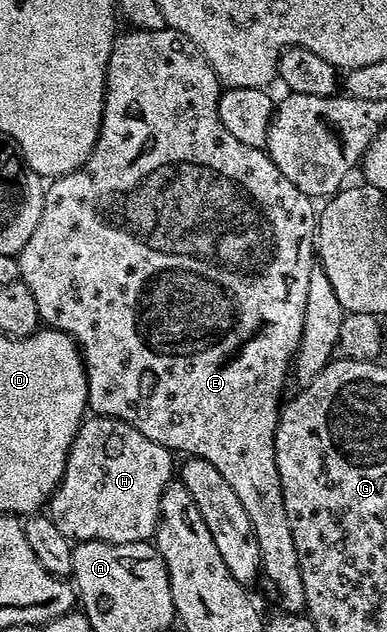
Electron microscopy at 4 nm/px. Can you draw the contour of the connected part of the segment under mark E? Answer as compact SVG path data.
M168 27L157 30L126 31L130 32L124 33L123 36L121 33L115 39L112 54L108 58L106 93L102 103L102 121L100 122L98 137L94 143L94 151L79 168L63 176L55 176L45 185L44 210L40 210L40 222L36 222L36 230L32 230L32 238L28 238L28 242L24 242L24 250L20 250L17 254L21 281L28 286L28 290L32 292L32 298L36 300L39 321L47 328L55 328L57 332L67 332L78 343L82 361L86 367L86 381L88 382L86 403L89 411L96 416L111 416L117 420L128 422L132 426L136 426L136 430L140 430L140 434L144 434L144 438L152 438L152 442L160 442L160 446L170 449L175 454L186 452L182 454L187 457L204 458L204 462L212 462L212 466L216 466L216 470L220 470L222 477L228 481L228 486L232 486L232 490L236 490L236 498L240 498L244 510L248 510L252 530L256 530L256 543L260 546L262 576L265 579L270 579L270 584L274 587L279 602L282 603L281 611L283 613L302 614L306 612L304 578L300 574L300 558L296 554L296 542L292 542L292 526L288 522L288 510L284 506L280 470L276 466L274 439L276 438L280 405L284 400L282 391L286 388L286 375L291 375L292 365L298 355L298 344L302 340L302 331L304 330L304 298L308 298L308 274L316 262L316 204L311 197L304 195L300 190L296 190L296 186L292 186L292 182L288 182L288 178L284 178L284 174L280 174L278 167L270 161L269 155L263 149L244 146L244 142L240 142L240 138L236 138L234 135L228 134L228 130L224 130L224 122L220 122L220 114L218 113L218 100L224 91L223 85L220 83L218 75L212 70L208 58L204 58L204 54L200 54L200 50L196 46L196 42L192 42L192 38L184 38L184 34L180 34Z

